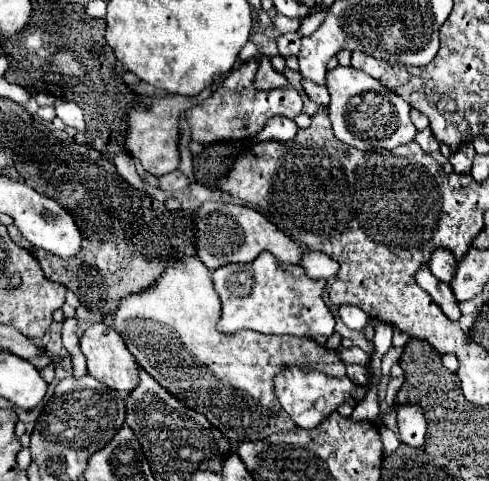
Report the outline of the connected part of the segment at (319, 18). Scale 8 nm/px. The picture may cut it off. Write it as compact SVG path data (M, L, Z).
M322 8L322 10L318 10L316 14L310 14L310 16L306 16L306 20L302 22L302 26L300 26L300 36L306 36L308 32L312 32L312 30L316 30L322 22L324 22L324 18L326 18L326 12L328 12L328 8Z

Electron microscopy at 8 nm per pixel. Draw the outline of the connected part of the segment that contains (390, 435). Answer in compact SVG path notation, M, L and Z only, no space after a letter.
M386 425L379 428L379 433L383 444L384 457L386 458L398 448L401 442L394 431Z

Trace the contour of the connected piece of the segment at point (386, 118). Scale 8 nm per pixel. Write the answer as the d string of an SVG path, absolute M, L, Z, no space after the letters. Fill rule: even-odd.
M336 66L326 76L326 86L330 90L330 120L338 140L358 150L392 150L396 146L414 140L416 128L410 120L412 106L402 100L396 92L386 88L380 80L352 68Z

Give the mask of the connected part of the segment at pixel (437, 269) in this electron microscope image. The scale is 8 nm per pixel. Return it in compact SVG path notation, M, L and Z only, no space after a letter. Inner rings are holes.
M440 248L432 254L432 260L428 262L428 268L438 280L450 284L452 278L454 278L454 272L456 272L456 264L458 264L456 258L448 250Z

